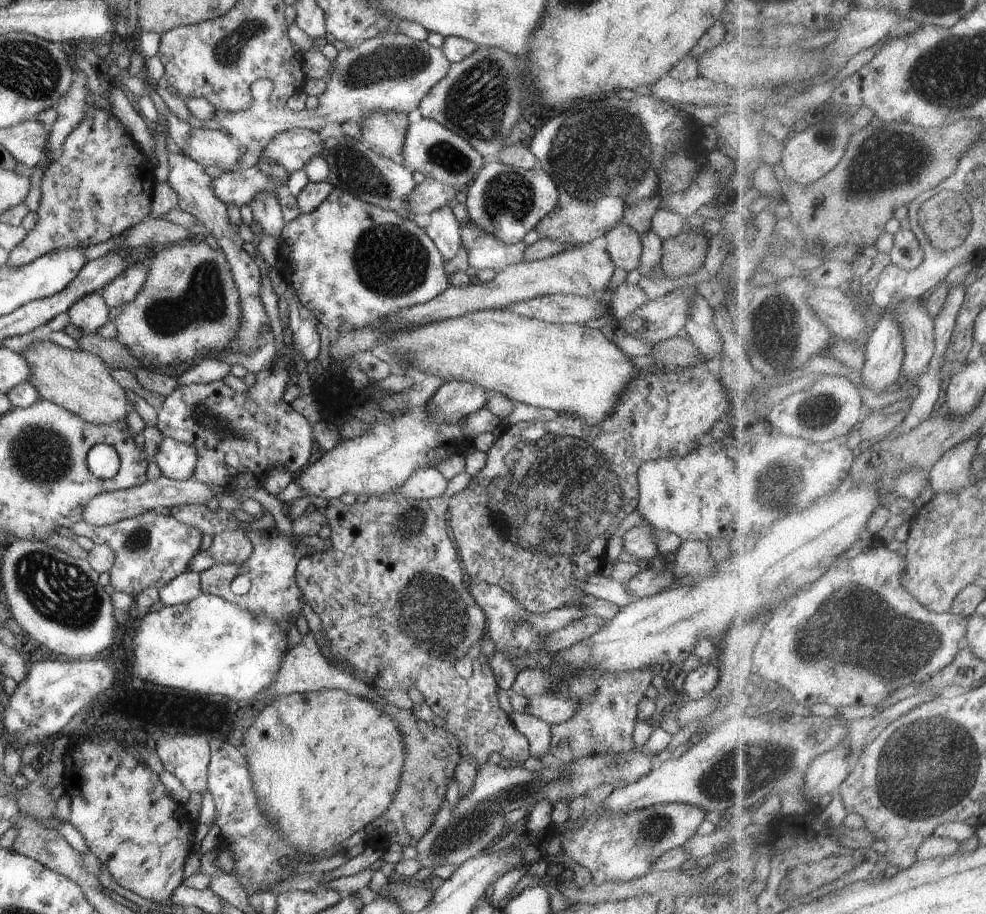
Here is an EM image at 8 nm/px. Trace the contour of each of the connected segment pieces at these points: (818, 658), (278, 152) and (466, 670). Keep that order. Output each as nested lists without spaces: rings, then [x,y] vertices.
[[[866,533],[864,538],[860,539],[858,544],[851,549],[848,549],[818,581],[808,585],[806,590],[802,589],[799,594],[796,593],[795,597],[792,597],[786,605],[775,610],[772,620],[768,622],[763,637],[752,654],[755,660],[754,675],[762,675],[770,682],[777,681],[790,691],[793,697],[804,707],[810,708],[814,704],[826,703],[840,708],[840,706],[864,706],[865,704],[878,705],[895,690],[902,689],[908,684],[914,684],[916,676],[931,677],[950,666],[959,656],[960,651],[965,649],[964,642],[969,642],[969,618],[961,617],[960,614],[954,614],[953,612],[939,613],[924,606],[924,603],[920,602],[920,599],[916,598],[916,595],[913,595],[904,586],[903,576],[907,572],[907,560],[908,557],[893,551],[878,534]]]
[[[301,128],[285,130],[267,144],[259,160],[276,163],[292,173],[302,169],[312,155],[323,155],[323,142],[318,132]]]
[[[467,471],[459,473],[448,481],[447,489],[441,495],[431,499],[406,498],[399,492],[374,494],[368,497],[366,502],[356,502],[353,505],[346,505],[341,498],[330,499],[325,508],[316,509],[325,516],[326,523],[330,526],[331,549],[321,553],[313,552],[301,558],[296,565],[296,584],[301,590],[304,600],[322,621],[325,637],[332,653],[331,660],[328,662],[338,666],[338,668],[341,667],[341,662],[349,662],[353,666],[355,676],[358,676],[360,681],[365,682],[370,687],[376,686],[378,690],[398,689],[407,692],[407,688],[410,688],[410,686],[417,688],[424,696],[424,700],[430,706],[433,714],[444,720],[443,727],[456,736],[461,754],[472,757],[473,761],[477,762],[478,769],[479,766],[488,763],[488,757],[492,752],[498,752],[502,757],[515,760],[523,765],[531,756],[530,745],[528,739],[518,732],[510,717],[498,705],[496,690],[499,686],[494,673],[490,670],[487,656],[481,651],[482,641],[486,640],[484,632],[486,632],[487,616],[469,593],[465,571],[461,562],[458,562],[458,556],[456,556],[456,542],[446,532],[446,510],[449,506],[449,500],[457,492],[464,490],[469,485],[470,479],[471,476]]]

